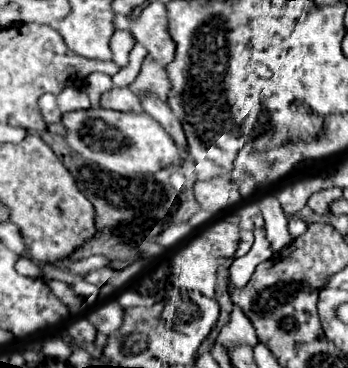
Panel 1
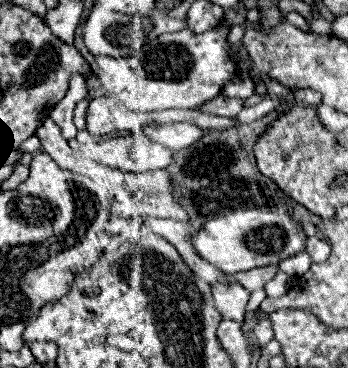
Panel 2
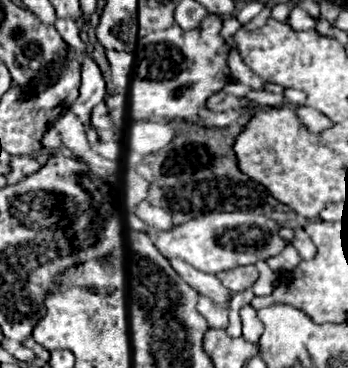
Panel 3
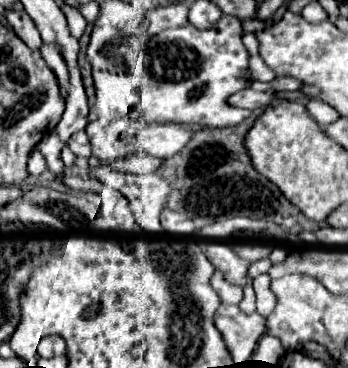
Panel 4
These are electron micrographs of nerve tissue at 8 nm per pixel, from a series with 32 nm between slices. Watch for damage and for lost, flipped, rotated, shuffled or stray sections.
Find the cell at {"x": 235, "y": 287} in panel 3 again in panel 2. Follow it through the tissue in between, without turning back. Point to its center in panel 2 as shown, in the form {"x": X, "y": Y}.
{"x": 254, "y": 279}

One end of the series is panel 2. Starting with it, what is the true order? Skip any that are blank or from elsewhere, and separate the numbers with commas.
2, 1, 3, 4

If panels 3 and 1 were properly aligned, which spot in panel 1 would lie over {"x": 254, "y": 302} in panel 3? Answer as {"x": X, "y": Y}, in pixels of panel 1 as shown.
{"x": 113, "y": 70}

